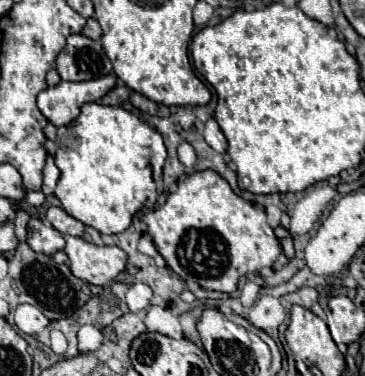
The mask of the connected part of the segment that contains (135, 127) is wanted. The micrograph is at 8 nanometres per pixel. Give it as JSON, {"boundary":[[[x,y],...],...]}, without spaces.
{"boundary":[[[98,102],[84,104],[80,116],[72,124],[58,128],[56,142],[58,150],[54,158],[62,176],[54,194],[60,200],[66,214],[80,220],[84,226],[96,228],[100,234],[124,232],[130,226],[132,216],[144,206],[148,192],[154,190],[158,182],[162,182],[166,146],[160,132],[120,106],[104,106]]]}

